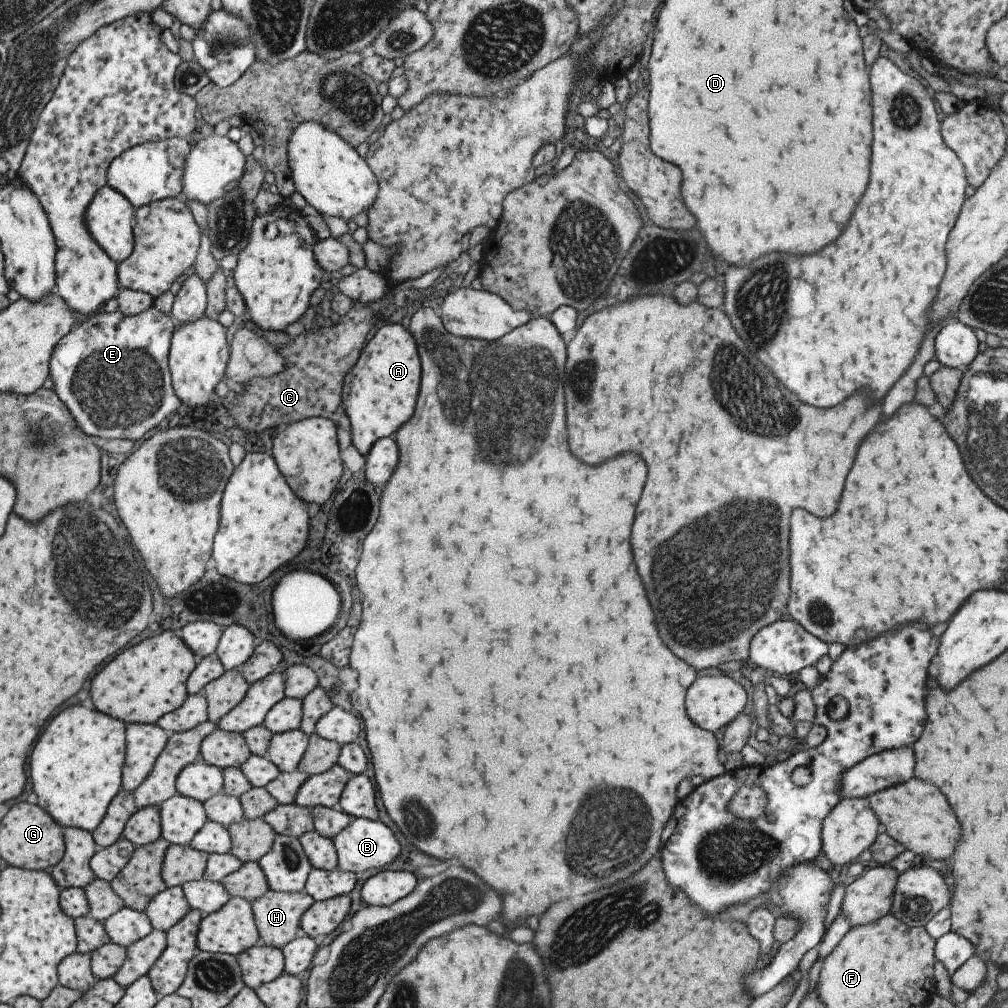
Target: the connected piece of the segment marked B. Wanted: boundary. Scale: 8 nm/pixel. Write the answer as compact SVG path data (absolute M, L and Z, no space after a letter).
M354 817L332 838L332 843L336 852L336 868L343 872L363 872L369 868L385 866L401 850L390 828L387 828L379 819L369 820L365 817Z

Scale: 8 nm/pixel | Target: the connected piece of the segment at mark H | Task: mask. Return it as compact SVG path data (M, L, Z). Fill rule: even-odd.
M268 889L250 902L259 943L280 949L300 933L299 921L314 900L304 891L282 893Z

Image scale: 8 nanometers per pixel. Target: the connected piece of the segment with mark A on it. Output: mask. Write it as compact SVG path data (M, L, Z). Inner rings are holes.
M396 319L378 328L342 380L341 402L350 424L351 445L361 456L381 437L391 436L411 414L420 383L420 358L411 333Z

